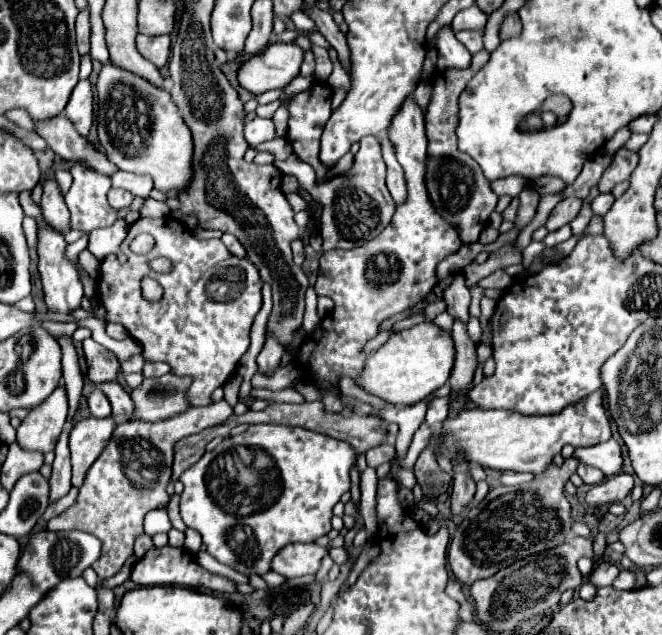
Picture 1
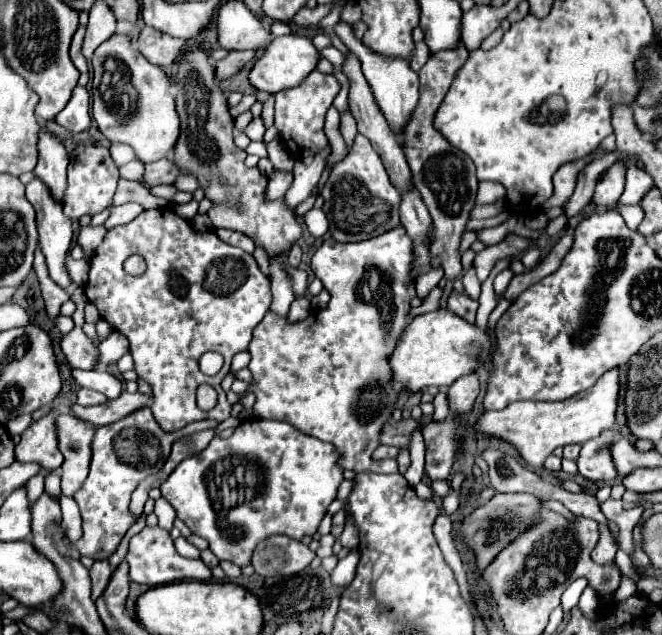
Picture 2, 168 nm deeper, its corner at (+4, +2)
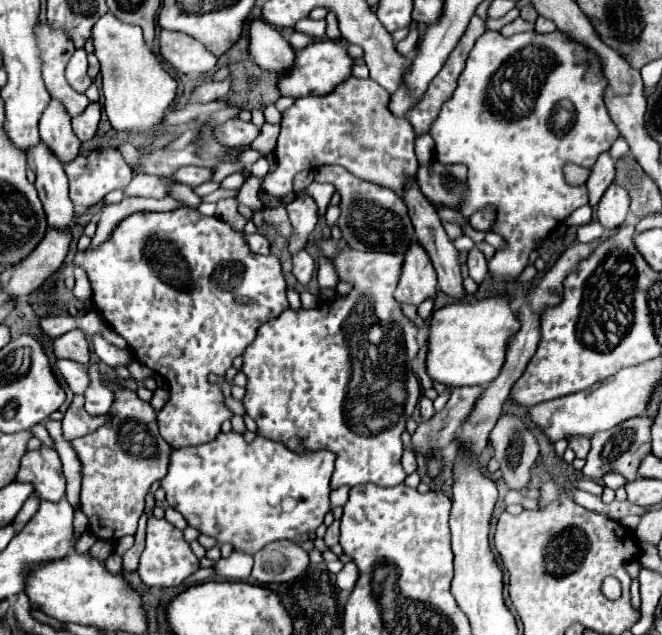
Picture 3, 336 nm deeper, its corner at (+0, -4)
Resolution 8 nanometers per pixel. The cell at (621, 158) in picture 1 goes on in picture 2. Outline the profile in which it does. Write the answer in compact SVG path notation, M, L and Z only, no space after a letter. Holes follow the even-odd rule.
M615 162L597 182L593 202L599 206L611 206L615 204L625 188L625 172L627 172L627 162Z

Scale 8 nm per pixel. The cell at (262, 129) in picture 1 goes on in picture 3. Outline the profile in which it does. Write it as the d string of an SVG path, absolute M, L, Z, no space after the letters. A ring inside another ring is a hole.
M231 118L225 124L215 126L213 134L221 146L237 148L237 146L249 146L257 138L259 128L251 122L241 122L239 118Z

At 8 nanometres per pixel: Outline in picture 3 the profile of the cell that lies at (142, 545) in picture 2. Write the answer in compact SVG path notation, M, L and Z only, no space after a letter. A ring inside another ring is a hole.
M151 516L147 520L147 544L139 560L139 576L143 584L147 586L157 586L157 588L169 588L169 586L179 586L187 576L197 572L199 560L191 552L189 542L183 538L183 532L177 530L173 524L169 524L165 518L155 518Z

